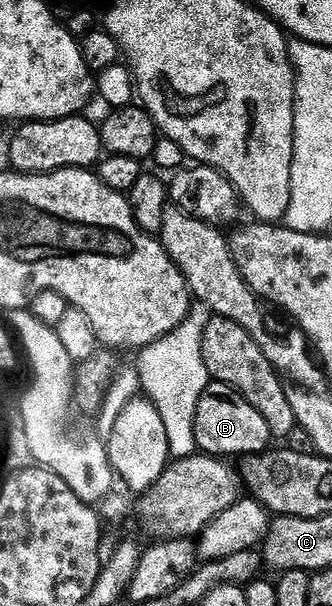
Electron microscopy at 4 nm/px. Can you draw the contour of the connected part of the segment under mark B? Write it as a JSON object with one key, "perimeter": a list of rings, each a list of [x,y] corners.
{"perimeter":[[[209,381],[198,400],[198,412],[194,416],[194,436],[197,447],[209,456],[263,454],[274,442],[266,420],[258,416],[257,410],[234,388],[213,381]]]}

